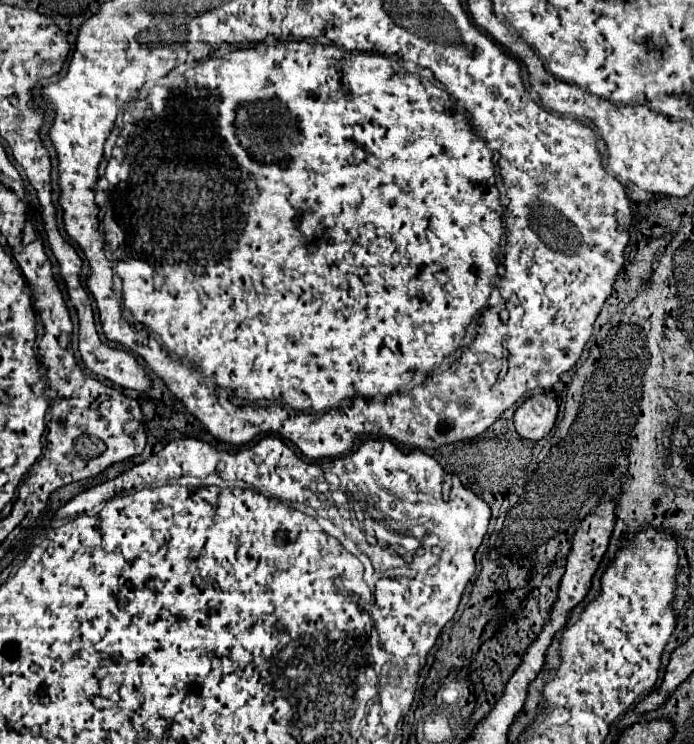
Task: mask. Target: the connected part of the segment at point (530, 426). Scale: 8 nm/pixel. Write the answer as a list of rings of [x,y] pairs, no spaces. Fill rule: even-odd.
[[[530,396],[514,412],[514,428],[522,438],[540,440],[554,426],[556,412],[558,404],[550,396]]]

